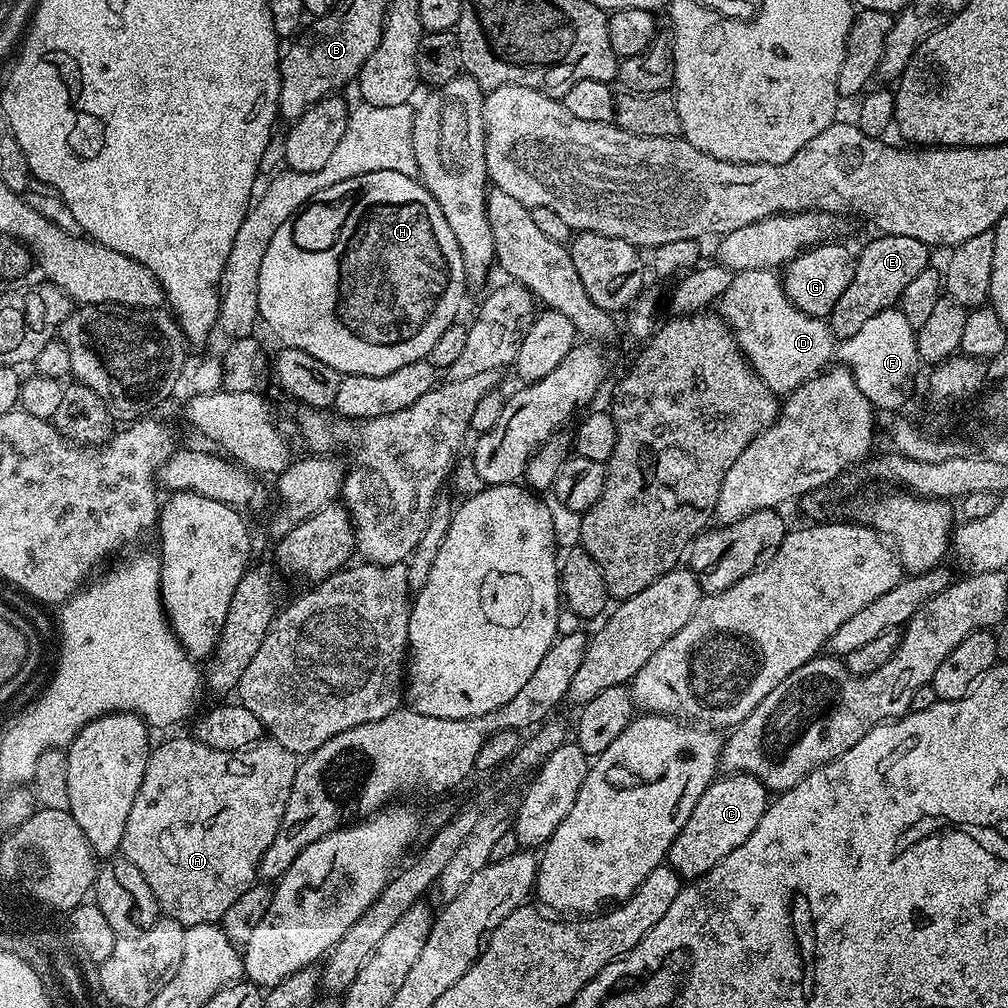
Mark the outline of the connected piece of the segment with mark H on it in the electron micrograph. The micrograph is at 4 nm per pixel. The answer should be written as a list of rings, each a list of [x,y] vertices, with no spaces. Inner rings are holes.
[[[374,170],[370,174],[326,186],[326,190],[318,190],[318,194],[307,200],[299,212],[278,226],[274,238],[270,238],[270,246],[266,246],[266,254],[262,254],[262,270],[258,270],[258,310],[260,320],[268,323],[269,330],[281,340],[279,343],[283,347],[306,350],[306,354],[314,354],[314,358],[326,362],[326,366],[334,366],[334,370],[345,376],[381,376],[394,374],[394,370],[410,366],[410,362],[429,359],[434,342],[442,338],[442,333],[451,324],[457,323],[459,316],[456,315],[464,304],[464,291],[469,291],[469,288],[458,238],[454,238],[454,230],[450,230],[446,214],[442,214],[438,202],[434,202],[423,183],[416,176],[398,174],[394,170]]]

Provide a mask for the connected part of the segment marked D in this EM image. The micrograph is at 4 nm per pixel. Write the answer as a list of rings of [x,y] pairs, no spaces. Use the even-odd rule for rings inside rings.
[[[759,268],[735,273],[730,286],[726,286],[726,290],[720,295],[718,315],[732,329],[736,345],[752,365],[753,370],[762,378],[762,382],[770,386],[772,392],[777,394],[793,392],[798,386],[820,375],[833,363],[838,341],[832,335],[832,328],[828,325],[827,319],[811,316],[796,306],[787,296],[781,277],[775,271]]]

